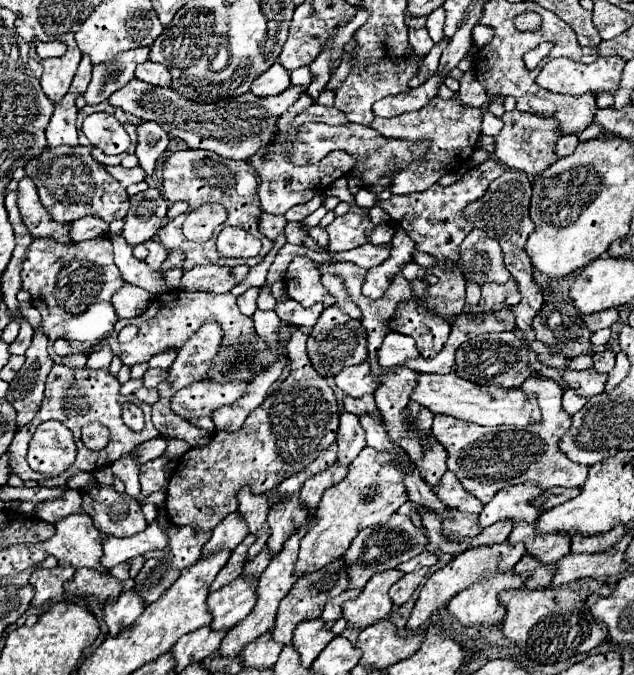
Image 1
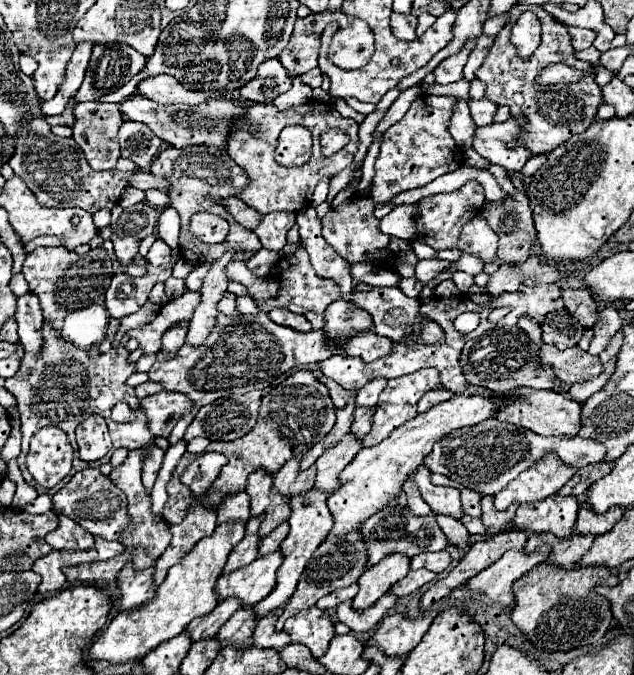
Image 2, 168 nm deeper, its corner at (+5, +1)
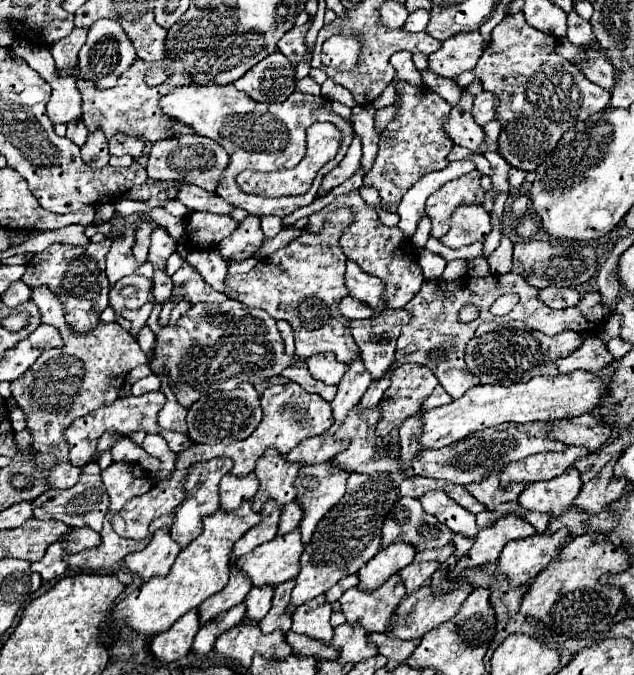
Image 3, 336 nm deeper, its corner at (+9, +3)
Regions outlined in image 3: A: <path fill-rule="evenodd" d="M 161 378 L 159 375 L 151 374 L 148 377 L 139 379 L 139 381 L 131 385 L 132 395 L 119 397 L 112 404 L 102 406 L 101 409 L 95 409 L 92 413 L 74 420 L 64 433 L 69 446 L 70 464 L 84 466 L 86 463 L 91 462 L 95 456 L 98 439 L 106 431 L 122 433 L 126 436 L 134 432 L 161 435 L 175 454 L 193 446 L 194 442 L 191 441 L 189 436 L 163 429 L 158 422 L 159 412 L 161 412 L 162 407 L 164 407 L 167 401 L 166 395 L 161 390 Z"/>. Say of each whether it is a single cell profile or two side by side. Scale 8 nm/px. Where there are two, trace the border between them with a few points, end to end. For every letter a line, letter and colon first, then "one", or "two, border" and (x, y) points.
A: two, border (160, 390), (146, 392), (132, 395)

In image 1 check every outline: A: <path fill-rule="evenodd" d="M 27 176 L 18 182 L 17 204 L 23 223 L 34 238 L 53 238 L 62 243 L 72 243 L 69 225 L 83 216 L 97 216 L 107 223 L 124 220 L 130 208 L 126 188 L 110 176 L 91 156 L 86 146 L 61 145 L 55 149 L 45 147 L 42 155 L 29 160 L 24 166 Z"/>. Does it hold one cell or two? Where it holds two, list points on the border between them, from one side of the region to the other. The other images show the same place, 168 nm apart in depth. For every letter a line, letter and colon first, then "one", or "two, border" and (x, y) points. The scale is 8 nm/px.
A: two, border (27, 176), (32, 180), (40, 203), (50, 217), (68, 225)

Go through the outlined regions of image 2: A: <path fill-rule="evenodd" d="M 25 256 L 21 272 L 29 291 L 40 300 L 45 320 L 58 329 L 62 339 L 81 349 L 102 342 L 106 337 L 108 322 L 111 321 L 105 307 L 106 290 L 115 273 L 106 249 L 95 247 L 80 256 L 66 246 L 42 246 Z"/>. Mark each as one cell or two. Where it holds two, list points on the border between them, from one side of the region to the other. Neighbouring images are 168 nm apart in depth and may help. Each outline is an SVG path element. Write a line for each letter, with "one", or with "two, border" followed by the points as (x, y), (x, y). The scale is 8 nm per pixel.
A: one

